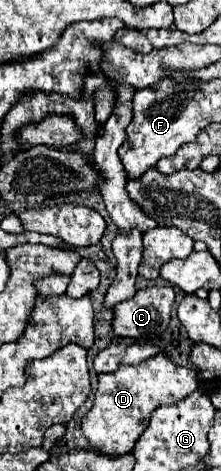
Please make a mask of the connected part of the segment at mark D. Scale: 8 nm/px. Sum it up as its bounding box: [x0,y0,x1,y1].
[82,353,198,455]

